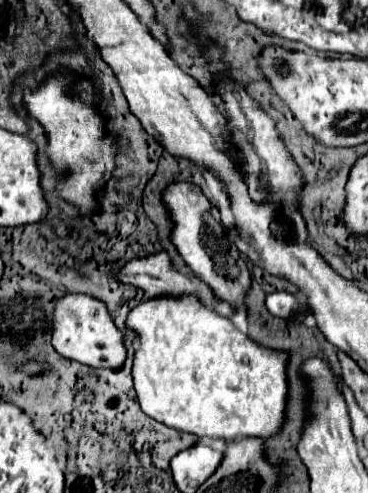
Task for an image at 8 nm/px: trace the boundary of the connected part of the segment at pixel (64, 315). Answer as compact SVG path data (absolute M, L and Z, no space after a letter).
M66 295L64 299L58 299L54 309L52 345L62 357L84 363L88 367L118 369L126 361L122 331L114 325L106 303L90 295Z

